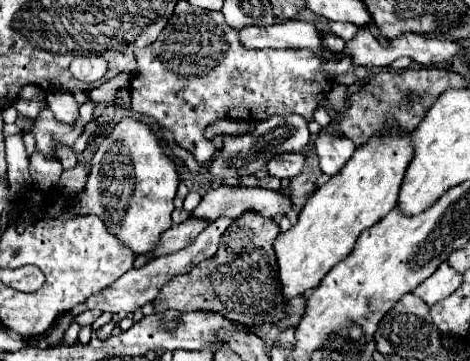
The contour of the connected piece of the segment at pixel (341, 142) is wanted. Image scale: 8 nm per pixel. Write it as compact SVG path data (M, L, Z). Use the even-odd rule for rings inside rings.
M321 129L315 139L315 151L319 155L319 167L327 175L339 173L339 169L351 159L355 143L347 137L333 135L327 129Z

